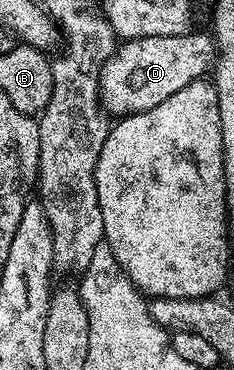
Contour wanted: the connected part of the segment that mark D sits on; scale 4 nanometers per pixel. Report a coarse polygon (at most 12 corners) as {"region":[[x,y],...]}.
{"region":[[209,33],[123,41],[102,66],[107,115],[156,108],[205,79]]}

